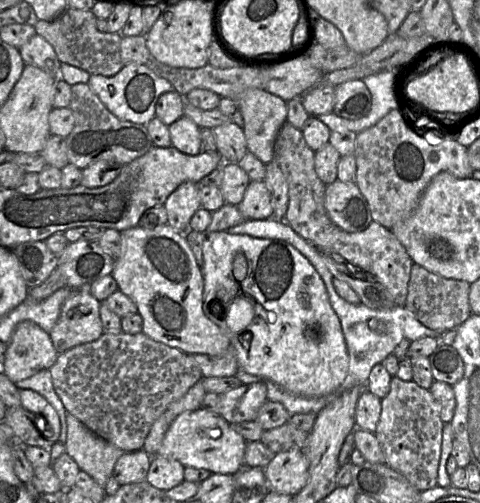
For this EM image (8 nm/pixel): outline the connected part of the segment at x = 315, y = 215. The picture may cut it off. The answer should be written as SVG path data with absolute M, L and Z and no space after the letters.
M285 122L274 143L273 161L282 171L288 188L288 206L284 221L321 252L333 252L372 274L391 294L395 306L404 306L413 261L404 246L391 232L374 220L360 232L346 232L329 218L324 205L326 184L315 172L314 154L306 143L301 129Z

